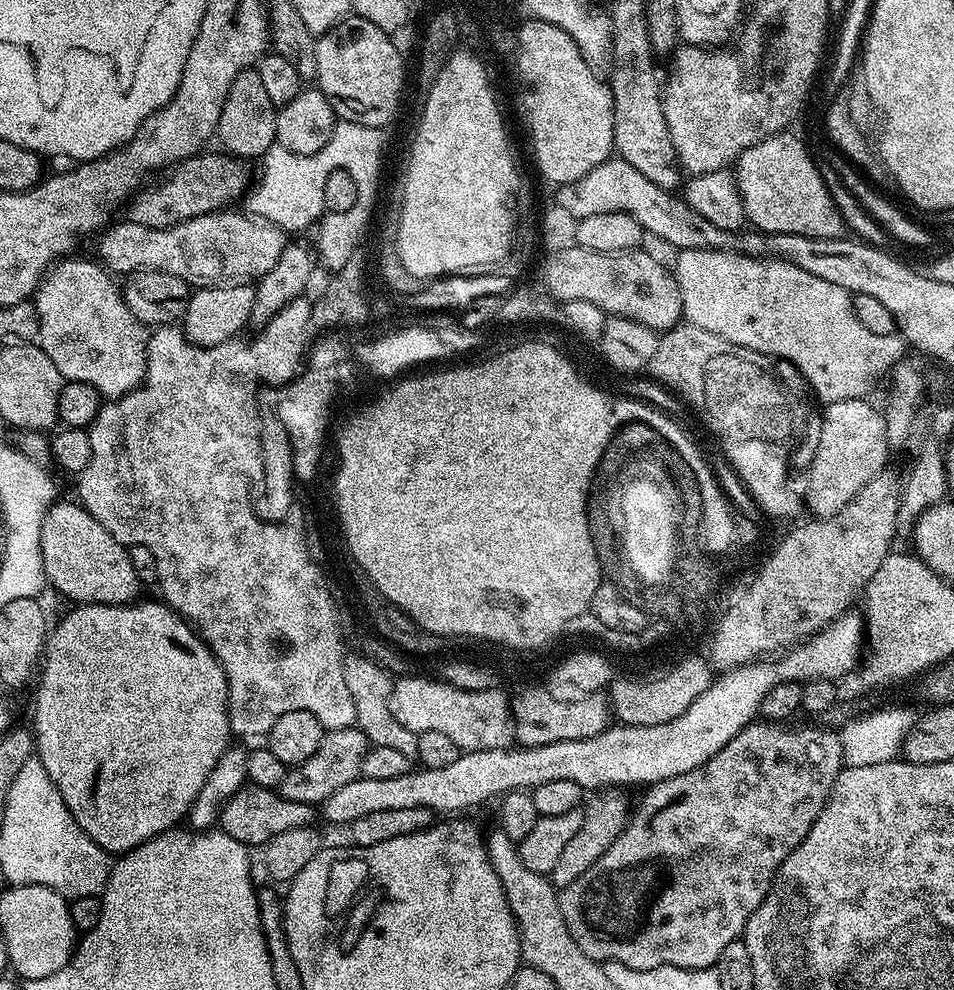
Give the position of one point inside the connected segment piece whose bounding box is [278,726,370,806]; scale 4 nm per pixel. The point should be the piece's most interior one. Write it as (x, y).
(338, 760)

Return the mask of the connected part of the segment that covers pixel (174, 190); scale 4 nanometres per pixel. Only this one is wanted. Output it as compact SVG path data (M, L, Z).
M219 151L207 152L180 161L165 175L169 176L161 182L160 188L152 183L141 187L127 201L127 219L151 228L169 228L195 216L205 216L208 212L218 212L235 205L232 203L249 191L249 165L237 157L221 154Z

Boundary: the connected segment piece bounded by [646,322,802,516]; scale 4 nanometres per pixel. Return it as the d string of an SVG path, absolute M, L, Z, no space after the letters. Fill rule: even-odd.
M680 322L660 336L646 372L653 381L692 404L705 420L707 430L723 437L719 447L766 515L796 516L800 508L802 512L802 500L788 485L788 455L796 440L796 412L779 378L760 365L765 360L760 352L734 346L734 342L702 330L702 326Z

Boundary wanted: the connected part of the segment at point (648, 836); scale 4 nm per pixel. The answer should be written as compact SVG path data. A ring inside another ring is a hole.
M753 722L753 723L750 723L750 724L748 724L748 725L747 725L747 726L745 726L745 728L743 728L743 729L742 729L742 730L741 730L741 731L740 731L740 732L739 732L739 733L738 733L738 735L736 735L736 736L735 736L735 737L734 737L734 738L730 738L730 742L726 742L726 746L722 746L722 750L718 750L718 754L714 754L714 758L710 758L710 759L709 759L709 760L707 760L707 761L706 761L706 762L702 762L702 766L698 766L698 767L697 767L697 768L695 768L695 769L694 769L694 770L686 770L686 774L678 774L678 775L677 775L677 776L675 776L675 777L674 777L674 778L670 778L670 779L669 779L669 780L663 780L663 781L662 781L662 782L658 782L658 783L657 783L657 784L653 784L653 785L651 785L651 787L649 787L649 788L648 788L648 789L647 789L647 791L645 791L645 792L648 792L648 793L646 793L646 794L645 794L645 796L644 796L644 801L642 801L642 802L641 802L641 804L640 804L640 805L638 805L638 806L637 806L637 808L636 808L636 805L635 805L635 807L633 807L633 808L632 808L632 809L631 809L631 812L630 812L630 815L629 815L629 818L628 818L628 824L627 824L627 825L625 825L625 827L624 827L624 829L623 829L623 830L622 830L622 832L621 832L621 834L620 834L620 837L618 837L618 838L617 838L617 839L616 839L616 841L615 841L615 842L614 842L614 846L610 846L610 850L606 850L606 854L602 854L602 858L598 858L598 862L594 862L594 866L590 866L590 870L586 870L586 874L582 874L582 878L578 878L578 879L577 879L577 880L575 880L575 881L574 881L574 882L570 882L570 886L566 886L566 887L565 887L565 888L563 888L563 889L562 889L562 891L561 891L561 892L560 892L560 893L559 893L559 898L560 898L560 909L561 909L561 910L562 910L562 918L566 918L566 926L567 926L567 927L568 927L568 929L569 929L569 930L570 930L570 934L571 934L571 935L572 935L572 937L573 937L573 938L574 938L574 942L578 942L578 946L582 946L582 950L583 950L583 951L584 951L584 953L585 953L585 954L586 954L586 955L587 955L587 956L589 956L589 957L590 957L590 958L591 958L591 959L592 959L592 960L595 960L595 961L597 961L597 962L607 962L607 961L610 961L610 960L613 960L613 961L614 961L614 962L622 962L622 966L630 966L630 967L631 967L631 968L633 968L633 969L634 969L634 970L654 970L654 969L655 969L655 968L657 968L657 967L658 967L658 966L678 966L678 967L679 967L679 968L710 968L710 967L713 967L713 966L714 966L714 965L716 965L716 963L717 963L717 962L718 962L718 958L719 958L719 957L720 957L720 955L721 955L721 954L722 954L722 950L726 950L726 946L730 946L730 942L734 942L734 941L735 941L735 940L738 940L738 939L741 939L741 937L743 937L743 935L744 935L744 927L745 927L745 926L746 926L746 922L750 922L750 918L751 918L751 917L752 917L752 915L753 915L753 914L754 914L754 910L758 910L758 906L759 906L759 905L760 905L760 904L761 904L761 902L762 902L762 901L763 901L763 900L764 900L764 899L765 899L765 898L766 898L766 894L767 894L767 893L768 893L768 891L769 891L769 890L770 890L770 889L771 889L771 888L772 888L772 882L773 882L773 880L775 880L775 879L776 879L776 871L777 871L777 870L779 870L779 868L780 868L780 867L781 867L781 866L782 866L782 862L786 862L786 858L787 858L787 857L788 857L788 856L789 856L789 855L790 855L790 854L791 854L791 852L792 852L792 851L794 851L794 849L796 849L796 848L797 848L797 846L799 846L799 845L800 845L800 843L801 843L801 842L802 842L802 841L804 841L804 839L805 839L805 838L806 838L806 834L810 834L810 826L814 826L814 822L815 822L815 821L816 821L816 819L817 819L817 818L818 818L818 814L822 814L822 810L823 810L823 809L824 809L824 807L825 807L825 806L826 806L826 802L827 802L827 801L828 801L828 796L829 796L829 794L830 794L830 793L831 793L831 792L832 792L832 787L833 787L833 786L834 786L834 782L835 782L835 781L836 781L836 779L837 779L837 778L838 778L838 774L839 774L839 773L840 773L840 769L841 769L841 768L843 768L843 767L845 767L845 762L844 762L844 750L843 750L843 748L842 748L842 742L841 742L841 741L840 741L840 733L839 733L839 731L836 731L836 730L833 730L833 729L832 729L832 728L831 728L831 727L828 727L828 726L819 726L819 727L820 727L820 728L815 728L815 726L814 726L814 725L812 725L812 724L800 724L800 725L798 725L798 726L797 726L797 728L788 728L788 727L792 727L792 726L785 726L785 725L784 725L784 724L783 724L783 723L780 723L780 722Z

